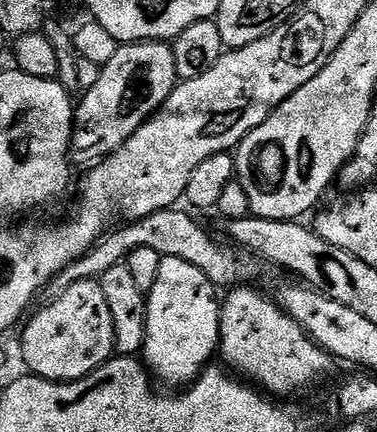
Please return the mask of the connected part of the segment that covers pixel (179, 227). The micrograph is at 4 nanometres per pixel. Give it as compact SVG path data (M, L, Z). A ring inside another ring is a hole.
M171 208L152 212L152 216L144 216L140 220L129 224L119 225L109 233L98 239L84 256L76 259L68 268L64 268L54 279L46 285L44 298L52 302L64 296L72 284L80 284L80 280L100 280L108 268L116 268L127 261L130 254L140 248L152 248L160 257L188 260L188 264L200 268L204 276L215 288L238 288L243 284L254 284L262 274L264 263L256 254L249 253L233 245L218 246L218 242L193 218L193 213L185 214L182 208Z

